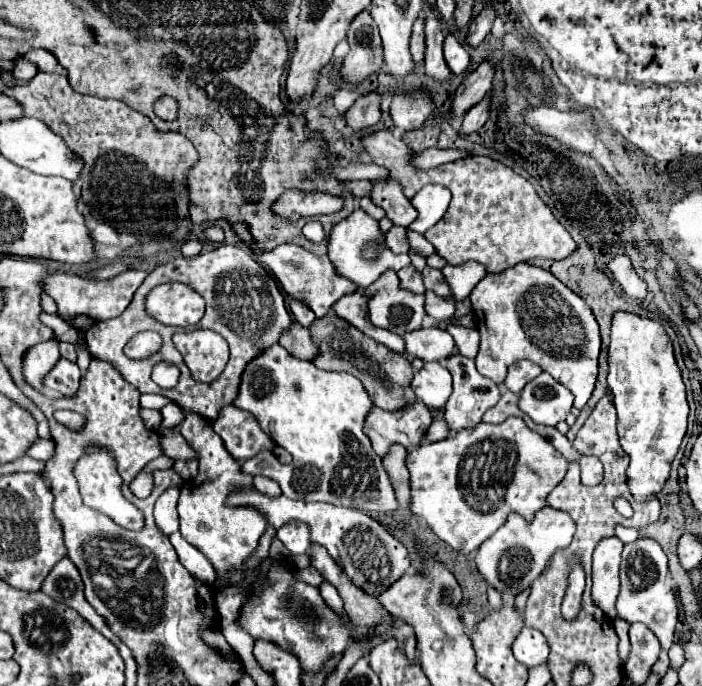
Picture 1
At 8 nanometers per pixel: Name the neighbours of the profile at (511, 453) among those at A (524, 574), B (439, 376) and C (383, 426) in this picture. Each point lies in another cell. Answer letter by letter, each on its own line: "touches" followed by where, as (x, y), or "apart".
A: touches (505, 522)
B: apart
C: touches (417, 446)

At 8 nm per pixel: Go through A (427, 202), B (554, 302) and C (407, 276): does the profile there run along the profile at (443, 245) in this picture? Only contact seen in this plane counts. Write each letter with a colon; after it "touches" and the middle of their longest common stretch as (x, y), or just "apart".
A: touches (448, 205)
B: touches (507, 268)
C: apart

